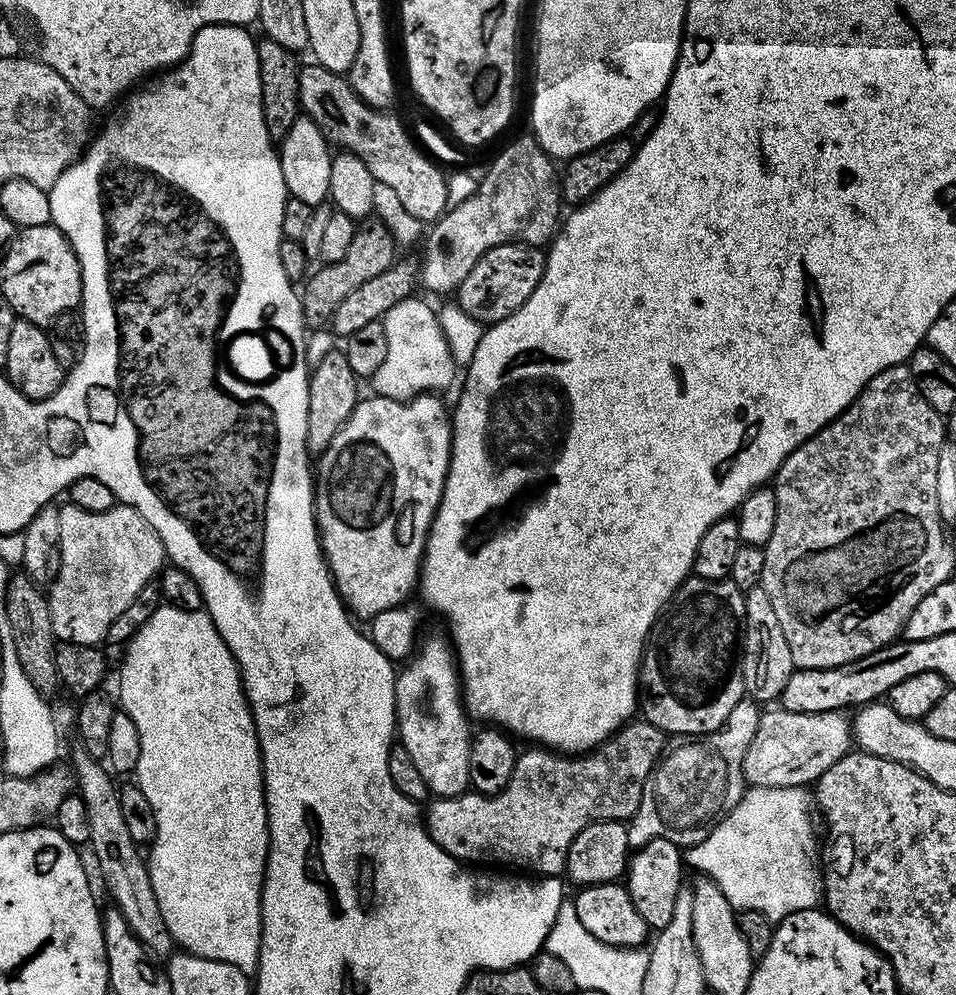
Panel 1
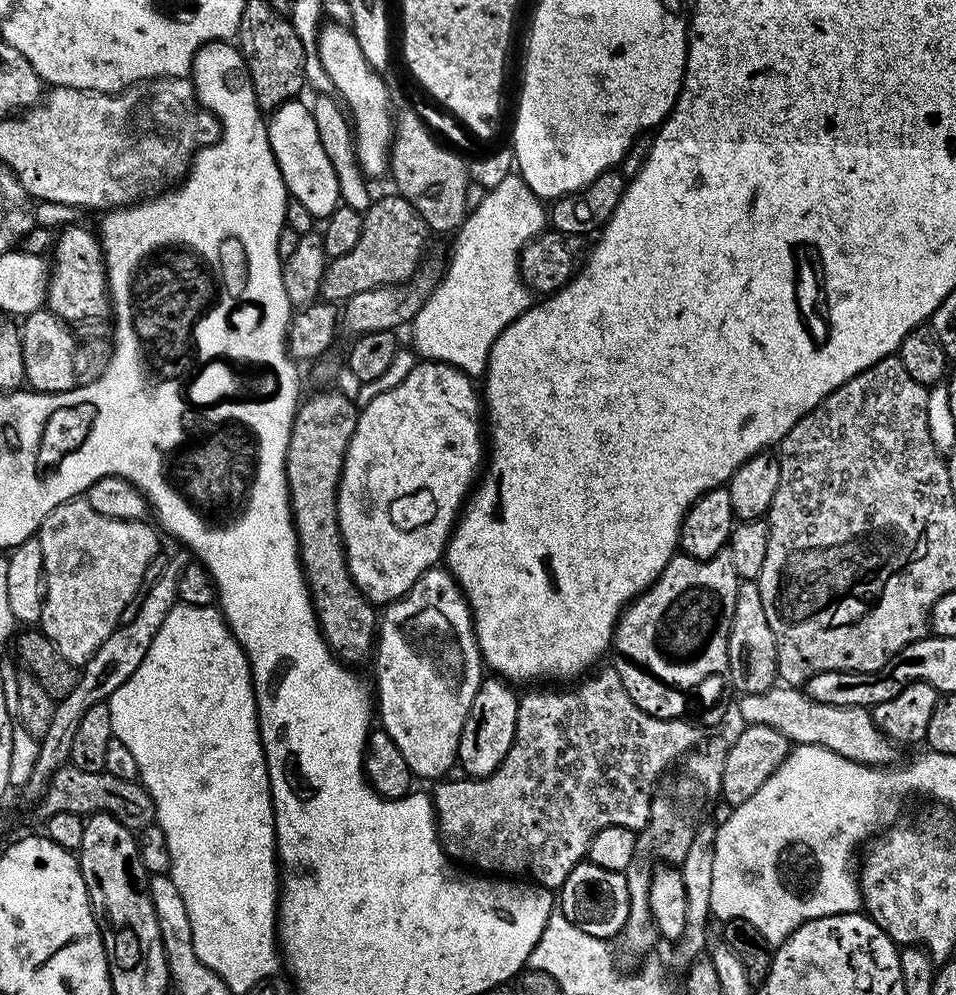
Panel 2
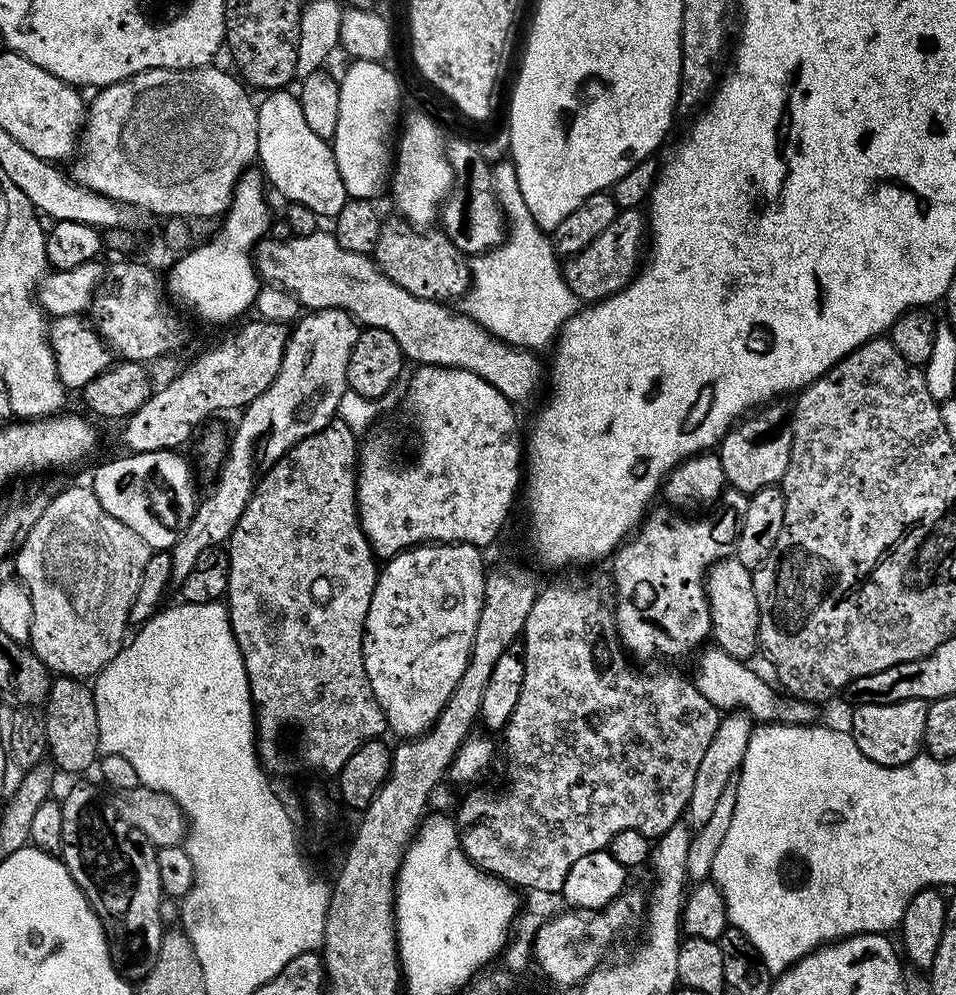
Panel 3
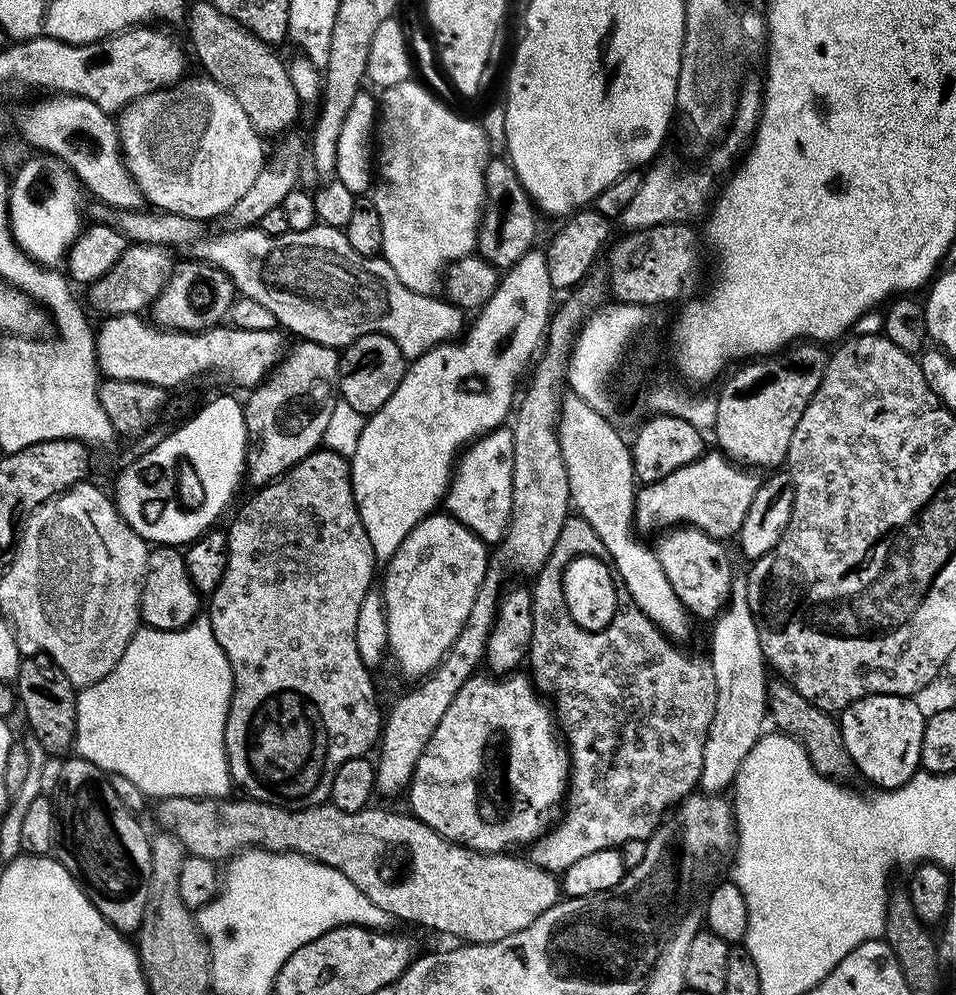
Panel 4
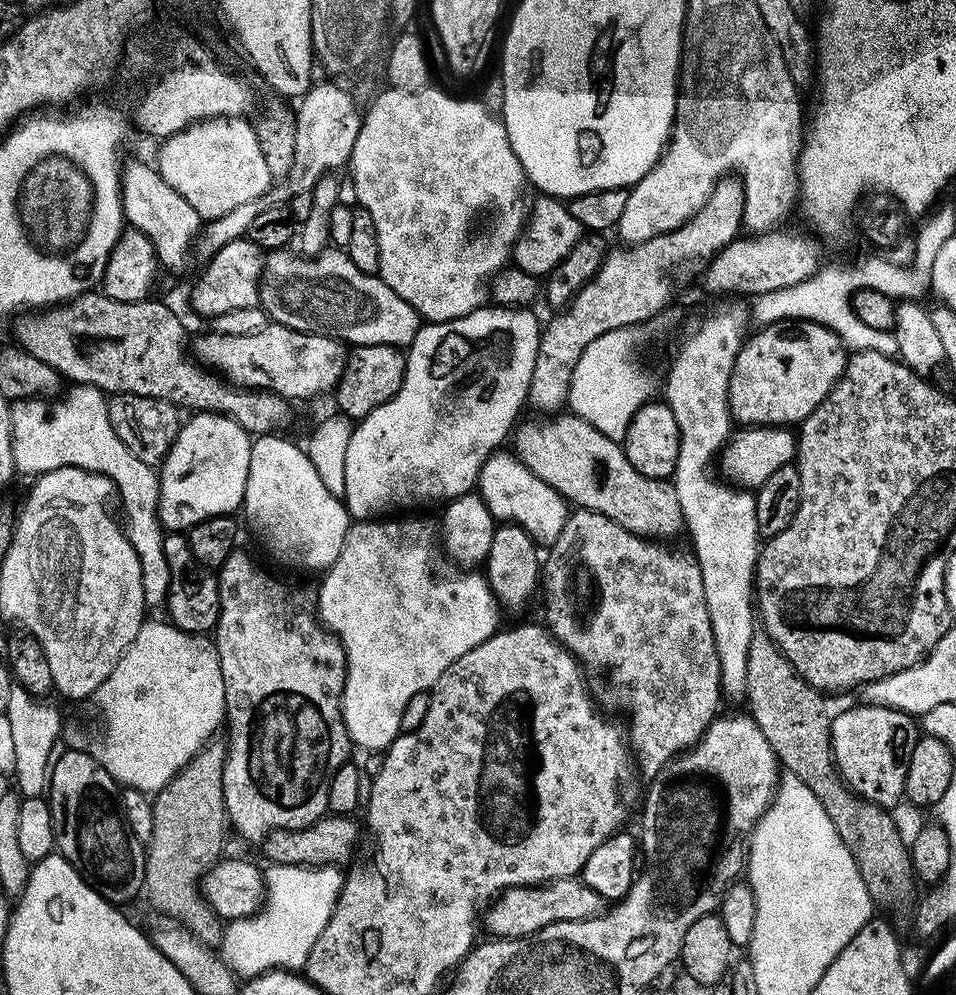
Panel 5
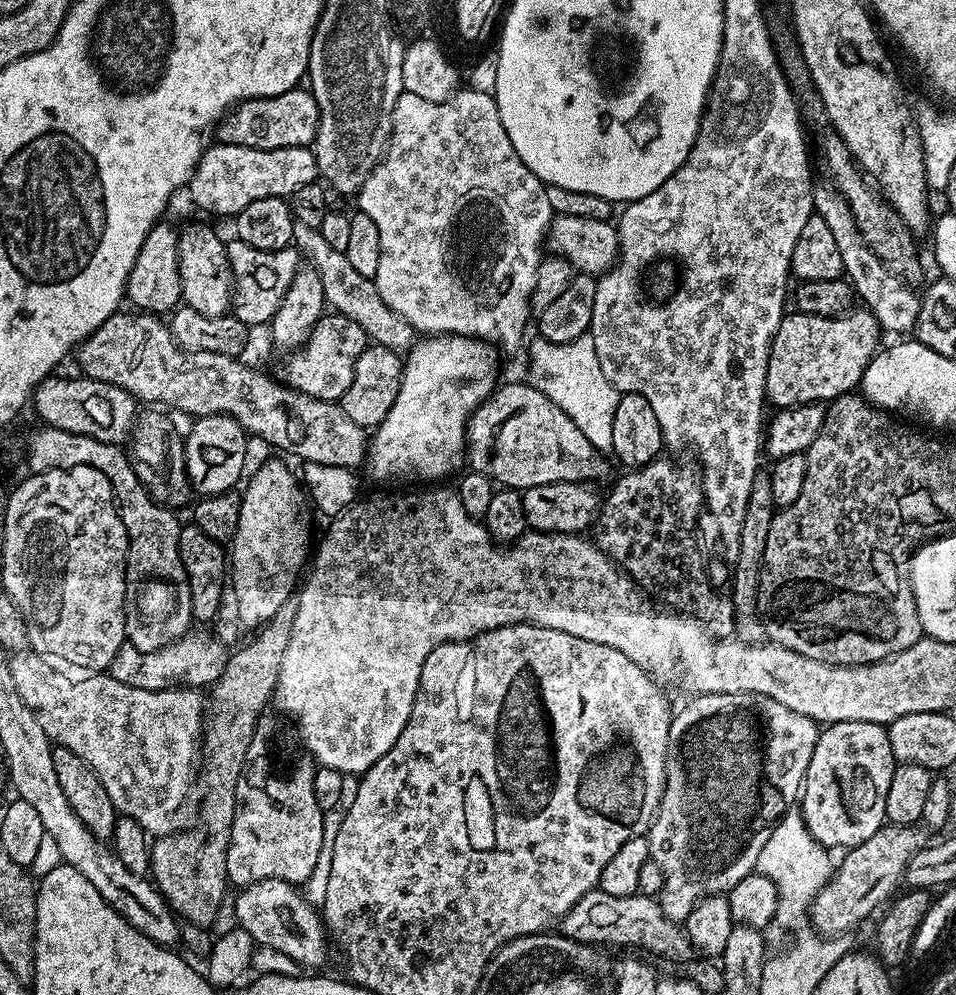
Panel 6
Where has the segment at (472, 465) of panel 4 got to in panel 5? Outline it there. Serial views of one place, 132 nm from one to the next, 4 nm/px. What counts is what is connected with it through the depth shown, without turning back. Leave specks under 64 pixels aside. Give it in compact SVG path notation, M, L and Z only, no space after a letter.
M497 450L488 457L480 470L478 494L484 500L493 519L497 522L518 524L531 534L537 542L551 542L562 534L562 526L566 526L566 518L570 505L563 496L559 496L553 488L546 487L543 480L529 470L519 455Z

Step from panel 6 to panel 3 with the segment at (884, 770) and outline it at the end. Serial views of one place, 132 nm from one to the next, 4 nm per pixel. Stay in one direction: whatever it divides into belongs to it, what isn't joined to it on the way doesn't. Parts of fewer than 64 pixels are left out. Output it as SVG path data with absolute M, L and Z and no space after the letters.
M903 700L893 704L856 704L850 731L858 750L887 768L903 768L921 755L926 730L928 704L922 700Z

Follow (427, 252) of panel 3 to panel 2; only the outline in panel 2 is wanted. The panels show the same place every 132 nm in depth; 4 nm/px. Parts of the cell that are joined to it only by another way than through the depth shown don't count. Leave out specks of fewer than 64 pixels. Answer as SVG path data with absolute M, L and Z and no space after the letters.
M391 194L373 199L372 205L364 213L362 234L358 242L347 254L331 257L328 267L324 269L320 296L328 302L343 302L354 294L362 294L362 290L374 290L391 284L406 284L416 275L421 267L420 259L424 256L424 232L426 225L424 219L412 209L412 204L399 194Z

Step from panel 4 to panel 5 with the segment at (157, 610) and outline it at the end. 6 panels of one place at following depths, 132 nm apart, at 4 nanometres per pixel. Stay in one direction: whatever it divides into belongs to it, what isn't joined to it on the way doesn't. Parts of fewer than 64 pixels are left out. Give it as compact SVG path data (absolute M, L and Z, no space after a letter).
M168 534L162 542L162 554L166 556L166 609L167 619L178 630L208 634L218 622L220 609L220 581L209 569L197 564L188 545L187 535Z

